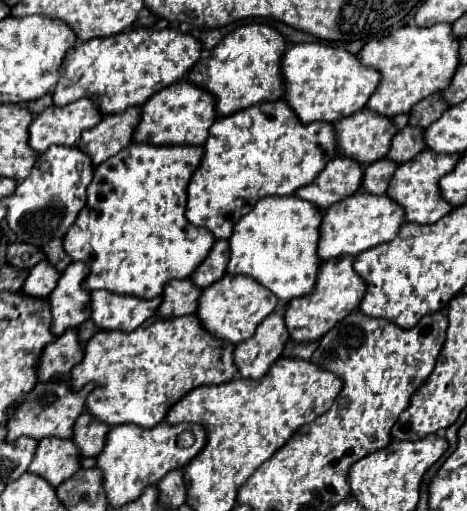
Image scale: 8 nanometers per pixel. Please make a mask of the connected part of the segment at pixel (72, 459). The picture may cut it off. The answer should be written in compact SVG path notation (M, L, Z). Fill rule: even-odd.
M47 438L39 440L27 472L45 478L51 486L59 486L79 470L79 460L81 458L73 440Z

